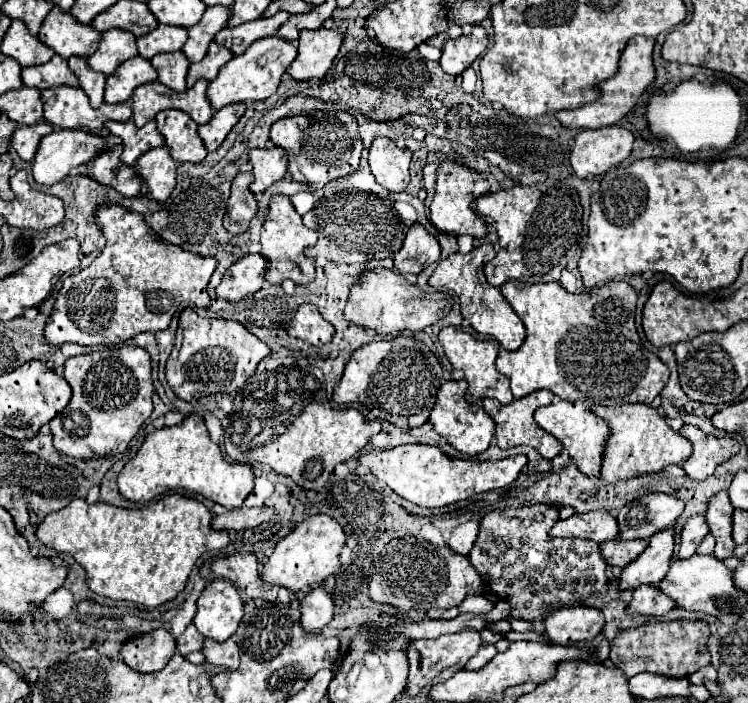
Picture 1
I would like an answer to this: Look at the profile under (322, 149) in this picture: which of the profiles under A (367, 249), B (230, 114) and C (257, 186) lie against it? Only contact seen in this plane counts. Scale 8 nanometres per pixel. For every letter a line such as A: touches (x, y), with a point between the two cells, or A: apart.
A: touches (340, 177)
B: apart
C: touches (286, 156)

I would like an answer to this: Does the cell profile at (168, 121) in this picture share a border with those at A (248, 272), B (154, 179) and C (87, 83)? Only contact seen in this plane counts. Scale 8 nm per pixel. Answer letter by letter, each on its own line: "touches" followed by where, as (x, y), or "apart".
A: apart
B: touches (168, 154)
C: apart

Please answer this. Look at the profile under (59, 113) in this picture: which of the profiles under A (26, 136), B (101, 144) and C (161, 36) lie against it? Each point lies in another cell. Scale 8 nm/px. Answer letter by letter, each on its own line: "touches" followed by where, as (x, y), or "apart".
A: touches (48, 123)
B: touches (82, 130)
C: apart

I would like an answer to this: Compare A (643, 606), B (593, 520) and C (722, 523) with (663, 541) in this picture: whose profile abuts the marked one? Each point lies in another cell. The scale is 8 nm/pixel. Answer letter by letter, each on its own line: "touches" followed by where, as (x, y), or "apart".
A: touches (644, 584)
B: apart
C: apart

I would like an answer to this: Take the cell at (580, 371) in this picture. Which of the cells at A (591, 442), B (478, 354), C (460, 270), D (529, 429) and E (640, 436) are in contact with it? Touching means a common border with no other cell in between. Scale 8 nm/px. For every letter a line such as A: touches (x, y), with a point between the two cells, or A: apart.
A: touches (576, 400)
B: touches (503, 374)
C: touches (519, 319)
D: touches (534, 392)
E: touches (619, 404)

